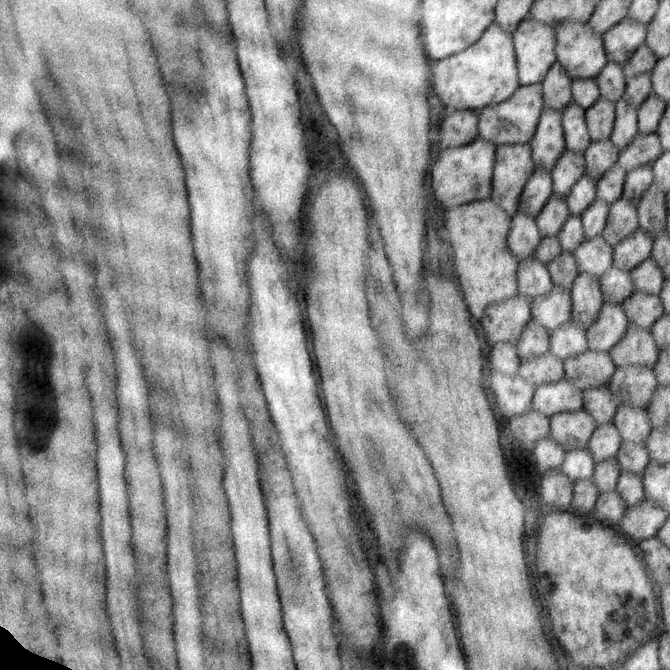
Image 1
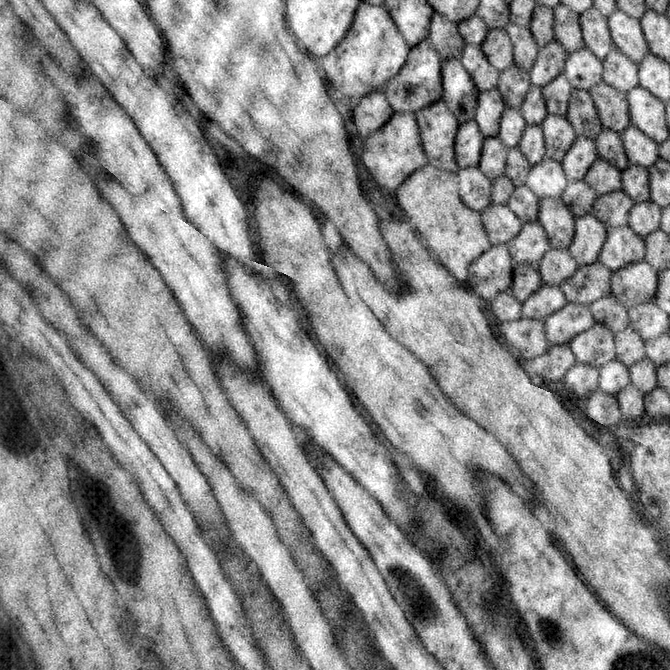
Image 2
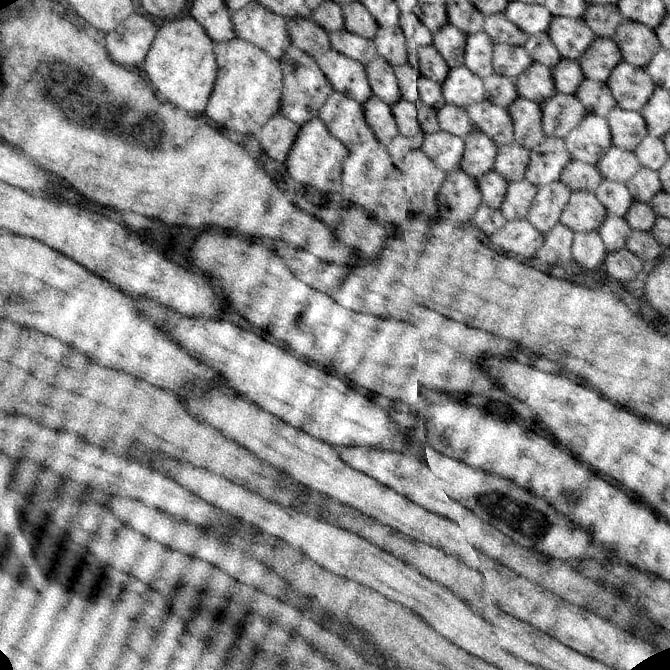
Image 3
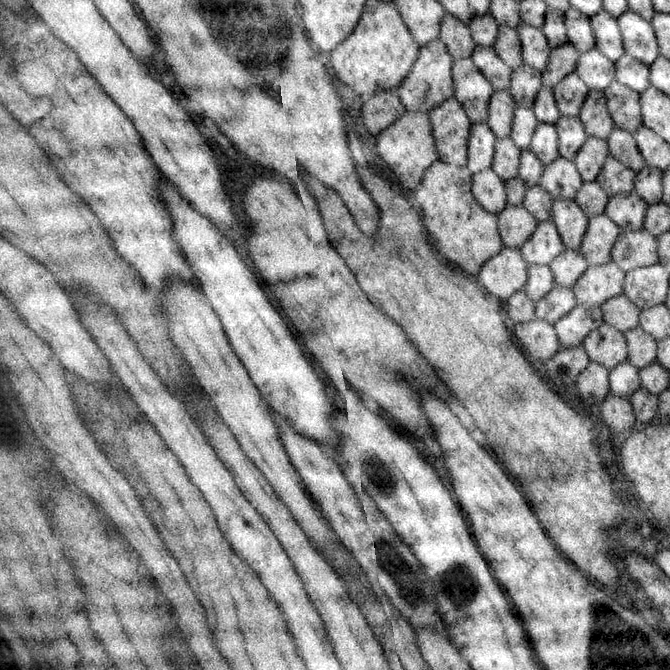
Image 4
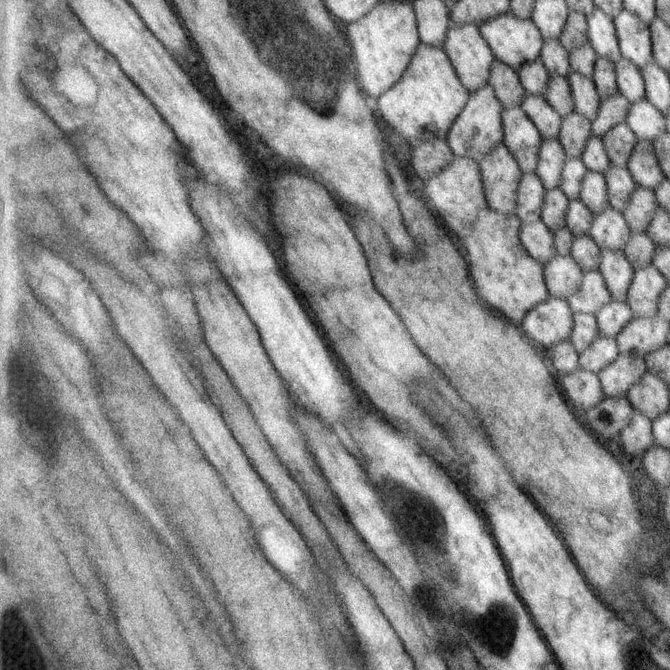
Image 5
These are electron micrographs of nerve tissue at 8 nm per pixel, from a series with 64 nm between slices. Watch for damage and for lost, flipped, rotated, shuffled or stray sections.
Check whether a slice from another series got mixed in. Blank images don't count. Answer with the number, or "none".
none

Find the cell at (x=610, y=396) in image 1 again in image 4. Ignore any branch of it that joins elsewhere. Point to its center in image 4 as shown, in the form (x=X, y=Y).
(x=622, y=312)

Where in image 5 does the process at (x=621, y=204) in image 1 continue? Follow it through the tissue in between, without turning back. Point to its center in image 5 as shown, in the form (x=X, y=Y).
(x=622, y=184)

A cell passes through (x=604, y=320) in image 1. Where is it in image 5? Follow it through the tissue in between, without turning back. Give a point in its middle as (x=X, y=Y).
(x=646, y=295)

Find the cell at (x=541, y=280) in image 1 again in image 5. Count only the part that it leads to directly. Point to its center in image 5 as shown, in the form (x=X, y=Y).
(x=564, y=277)

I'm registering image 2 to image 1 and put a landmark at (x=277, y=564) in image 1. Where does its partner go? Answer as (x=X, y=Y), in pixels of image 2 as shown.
(x=398, y=595)

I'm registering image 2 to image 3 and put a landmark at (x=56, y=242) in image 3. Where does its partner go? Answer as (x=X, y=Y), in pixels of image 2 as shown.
(x=126, y=103)

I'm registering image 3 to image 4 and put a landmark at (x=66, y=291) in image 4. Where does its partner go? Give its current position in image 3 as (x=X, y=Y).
(x=70, y=425)

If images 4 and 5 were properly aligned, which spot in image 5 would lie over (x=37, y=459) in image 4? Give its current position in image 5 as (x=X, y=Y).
(x=72, y=466)

